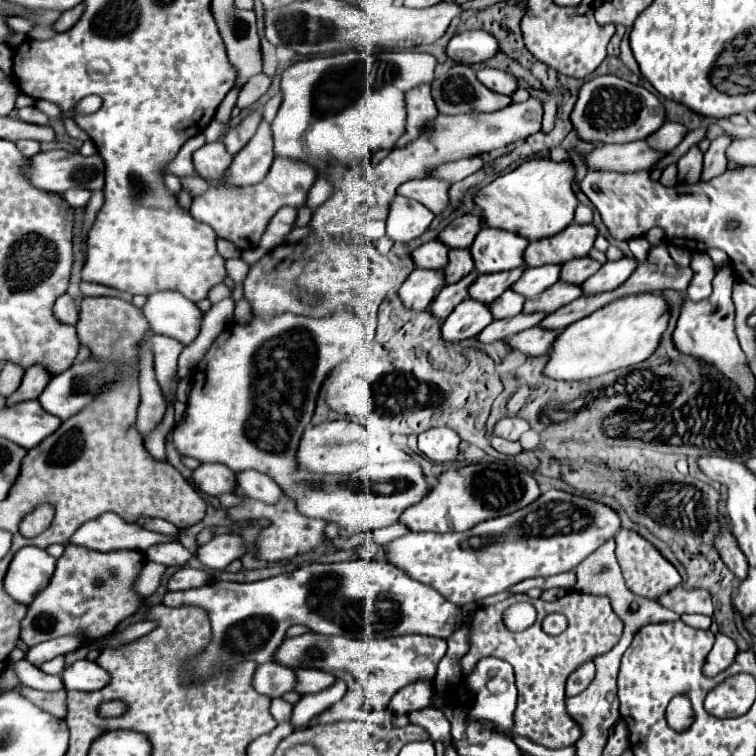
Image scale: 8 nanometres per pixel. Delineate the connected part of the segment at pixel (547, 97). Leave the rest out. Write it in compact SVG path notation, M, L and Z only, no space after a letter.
M527 86L531 97L537 97L543 102L543 120L542 120L542 131L547 134L554 128L554 119L557 111L557 103L551 94L546 91L535 90L530 86Z

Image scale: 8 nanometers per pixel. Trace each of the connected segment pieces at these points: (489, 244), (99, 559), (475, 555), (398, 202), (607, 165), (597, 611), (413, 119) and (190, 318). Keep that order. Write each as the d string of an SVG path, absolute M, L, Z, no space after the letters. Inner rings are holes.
M483 228L475 242L471 244L475 270L485 272L503 272L523 266L523 252L529 246L529 240L501 228Z
M67 544L49 586L29 604L27 616L21 620L21 640L31 648L73 632L85 632L85 636L95 640L111 634L119 622L133 616L143 604L143 598L133 590L143 560L143 552L137 550L89 552Z
M547 490L543 492L533 504L505 516L497 516L477 524L467 532L457 534L437 534L437 532L409 532L389 544L385 544L385 552L389 562L405 570L411 578L431 586L433 590L441 592L449 602L457 606L465 606L477 602L481 598L499 594L509 590L511 586L535 578L535 576L555 576L561 572L573 570L581 560L585 560L591 552L595 552L605 540L613 538L619 530L619 516L599 502L567 494L561 490ZM547 526L553 526L553 532L547 536Z
M395 196L387 218L387 236L395 242L409 242L421 236L433 218L435 214L421 202L405 196Z
M645 140L627 142L627 144L605 144L591 154L585 154L585 162L591 170L609 170L609 172L635 172L649 170L661 162L667 152L657 152L649 148Z
M571 590L561 600L543 602L541 598L531 600L527 594L517 594L509 600L497 602L487 608L479 608L475 612L471 624L471 650L461 660L461 666L463 674L467 674L485 656L497 656L501 660L507 660L515 670L515 684L519 690L513 732L529 736L533 742L543 744L547 748L565 748L579 738L579 724L573 718L569 718L569 714L565 712L565 702L563 702L565 680L583 662L589 662L595 656L609 652L619 642L621 634L623 634L623 622L613 612L607 596L583 594ZM515 602L531 602L537 610L535 624L523 632L511 632L503 624L503 612ZM553 612L563 612L569 620L569 628L561 636L547 636L541 630L541 620Z
M422 84L405 94L405 110L407 110L407 126L403 136L397 140L397 146L409 144L409 140L417 140L421 132L425 132L425 124L433 120L439 112L435 108L435 100L431 94L431 85Z
M173 290L151 294L143 306L143 314L155 334L171 336L183 346L189 346L197 338L203 318L203 312L195 302Z

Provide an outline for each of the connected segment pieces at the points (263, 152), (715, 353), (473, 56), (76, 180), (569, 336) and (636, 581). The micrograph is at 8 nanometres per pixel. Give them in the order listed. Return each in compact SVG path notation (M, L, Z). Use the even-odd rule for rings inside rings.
M261 120L255 136L239 154L235 154L229 172L225 172L219 184L229 184L229 186L257 184L269 172L271 162L273 162L271 126L267 120Z
M723 268L713 278L713 294L707 300L691 302L689 298L683 302L681 318L677 322L677 330L673 332L675 346L685 352L703 358L709 364L715 364L717 370L721 370L731 382L735 382L741 392L749 398L753 398L755 392L755 378L749 372L749 366L745 364L745 354L739 346L737 334L735 334L735 306L731 300L731 288L733 288L733 272L731 268Z
M485 30L459 32L449 40L445 48L447 58L461 64L481 64L493 58L497 52L499 52L497 38Z
M51 150L51 152L39 152L31 158L29 168L25 168L25 174L31 178L31 182L45 190L45 192L67 192L77 186L85 186L89 190L101 190L105 186L105 164L99 154L93 156L81 156L71 154L67 150Z
M635 294L619 298L591 316L567 326L555 340L545 374L555 380L585 380L647 360L667 330L671 308L661 294Z
M621 530L621 532L617 532L615 542L617 542L615 554L617 554L617 560L621 564L625 582L635 594L657 600L661 594L665 593L665 590L671 590L681 582L679 572L657 552L655 546L651 546L639 534L635 534L631 530Z

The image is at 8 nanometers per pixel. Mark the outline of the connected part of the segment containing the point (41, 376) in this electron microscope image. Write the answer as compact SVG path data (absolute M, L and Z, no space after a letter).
M41 364L29 366L25 370L21 386L17 388L17 392L13 392L13 396L9 396L7 404L11 406L17 402L25 402L25 400L37 400L39 394L45 390L45 384L49 384L49 380L51 380L51 374Z

